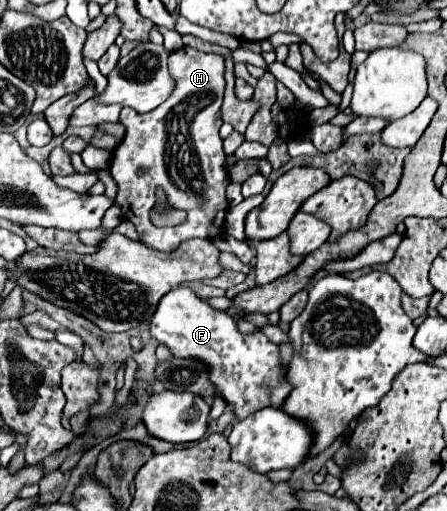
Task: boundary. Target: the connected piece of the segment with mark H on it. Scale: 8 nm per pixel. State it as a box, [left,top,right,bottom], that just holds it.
[110,46,230,252]

